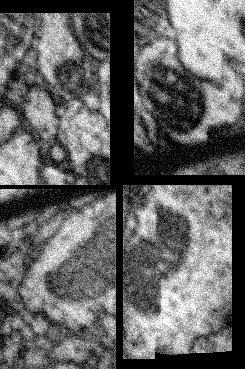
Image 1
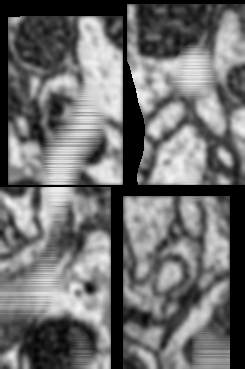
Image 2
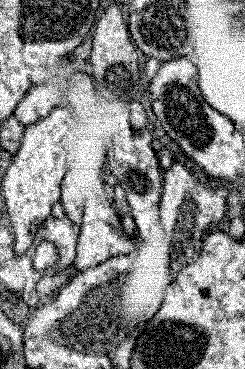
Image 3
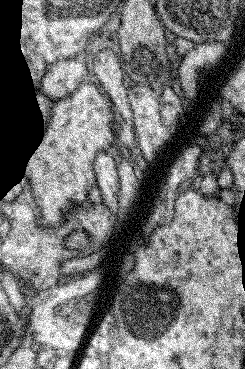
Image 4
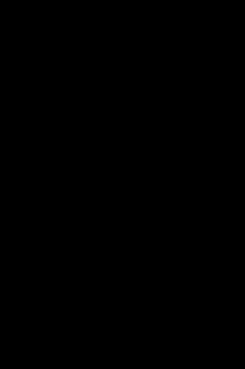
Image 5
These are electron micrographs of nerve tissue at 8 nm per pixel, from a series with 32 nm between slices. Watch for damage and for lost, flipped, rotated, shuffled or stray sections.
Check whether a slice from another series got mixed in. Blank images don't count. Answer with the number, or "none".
none

